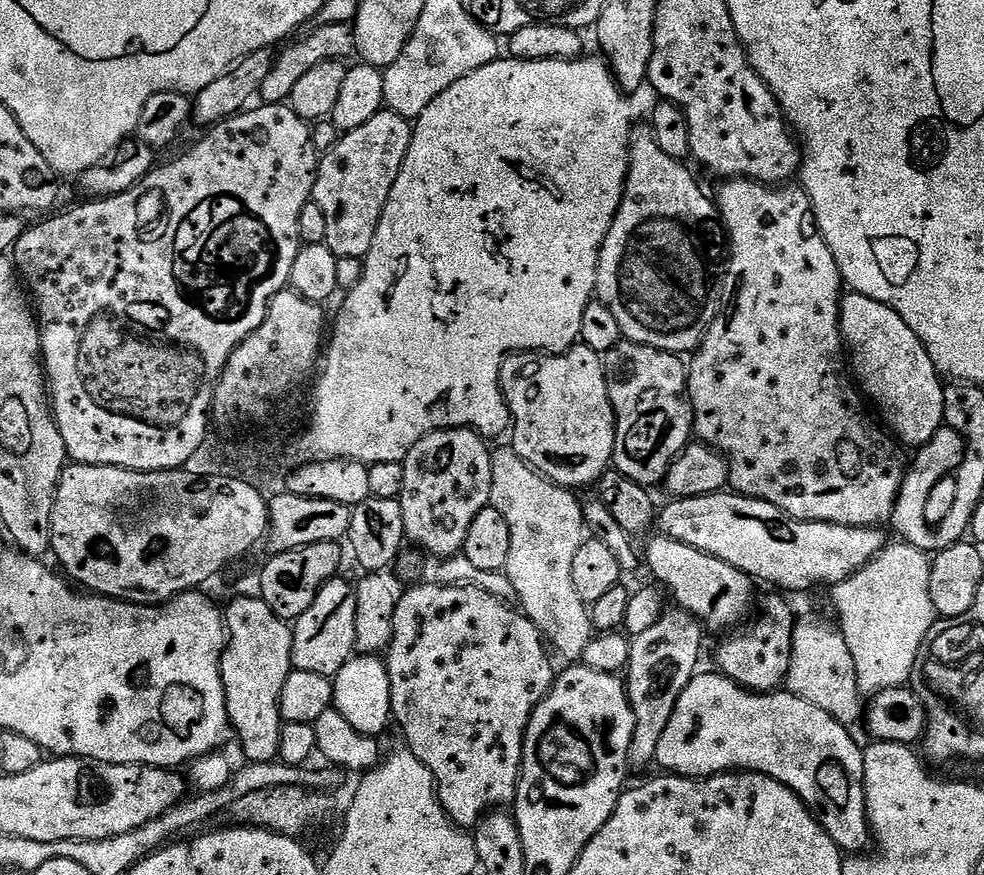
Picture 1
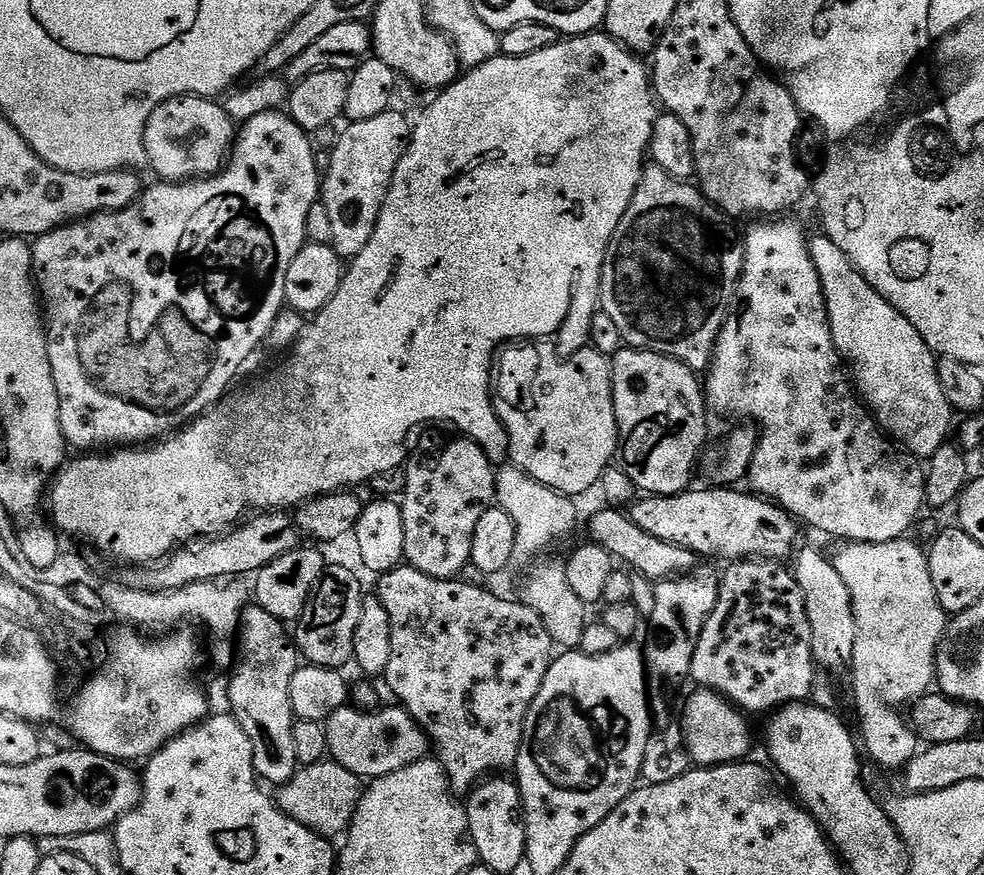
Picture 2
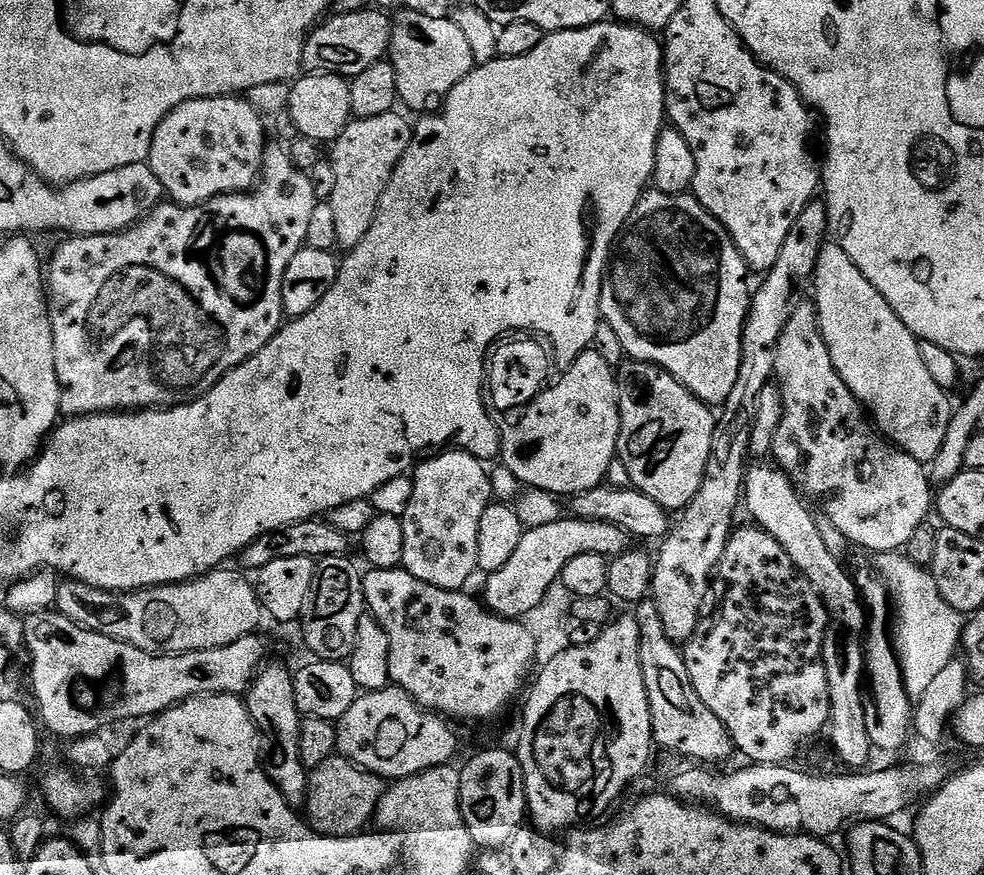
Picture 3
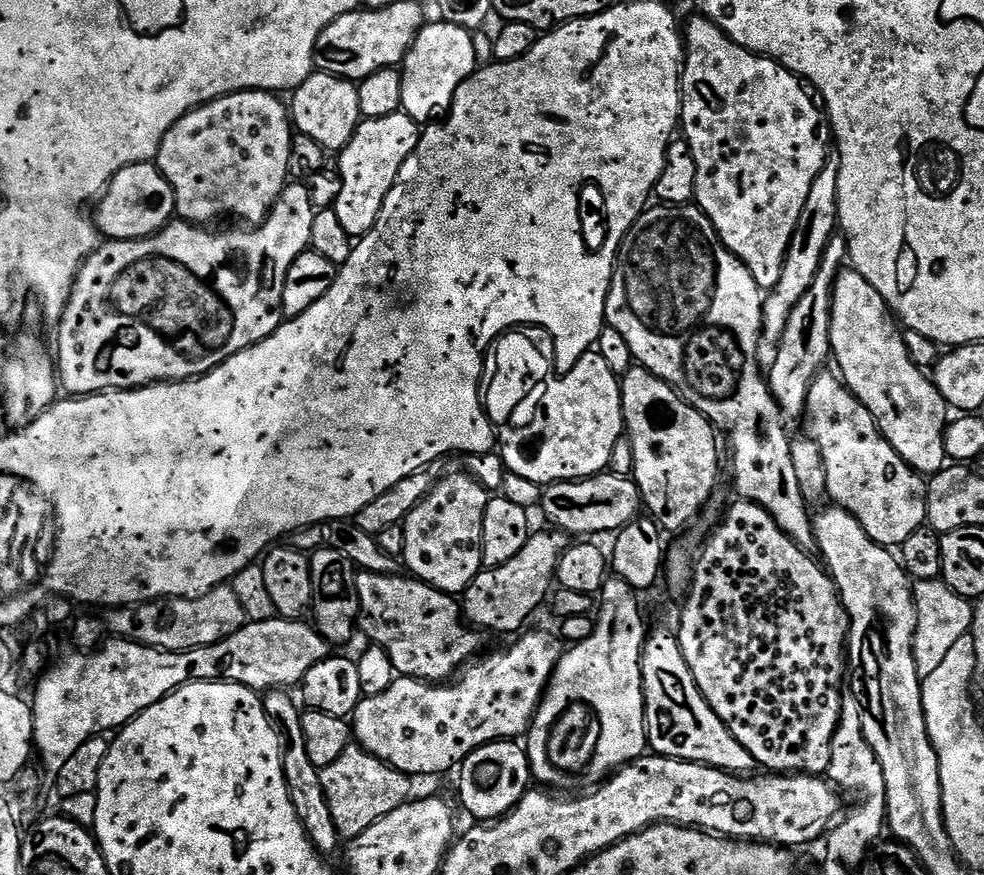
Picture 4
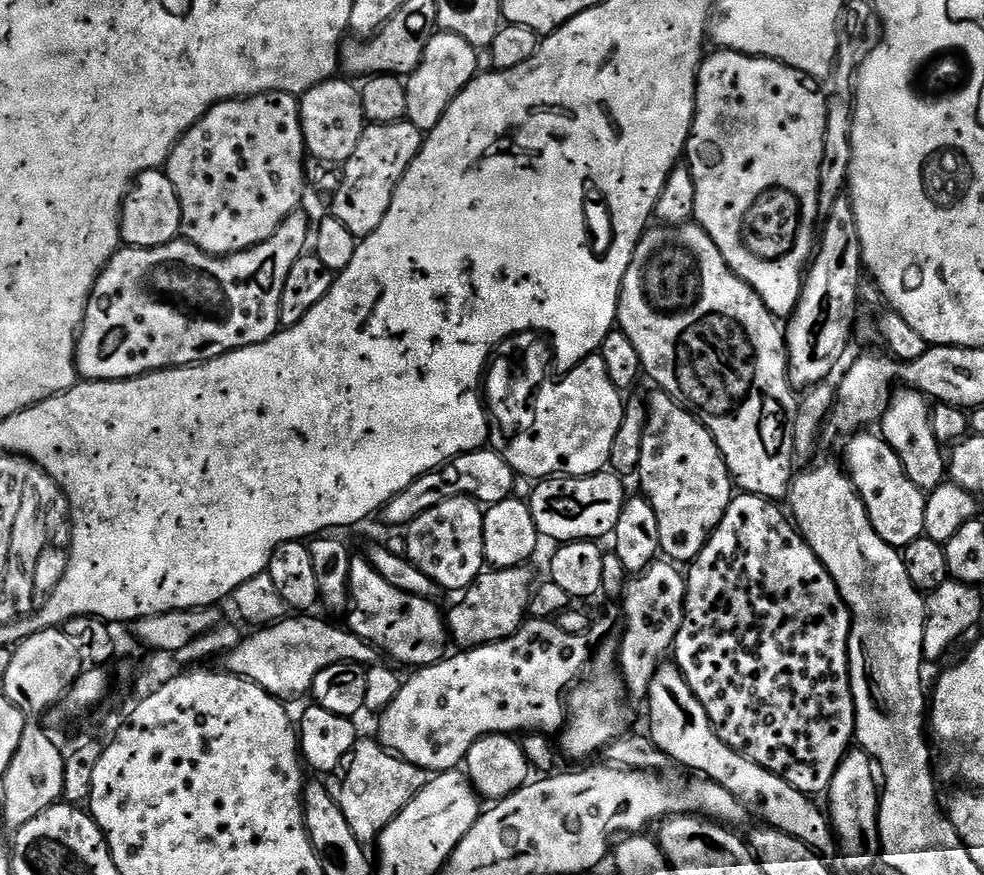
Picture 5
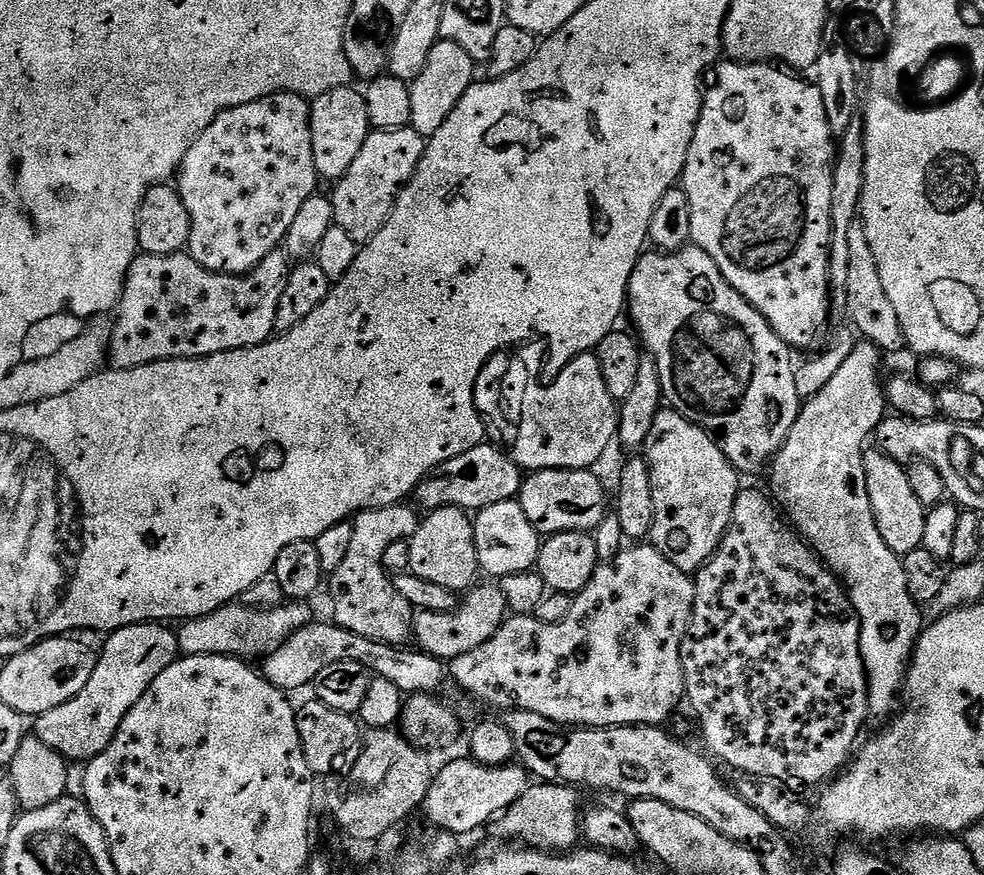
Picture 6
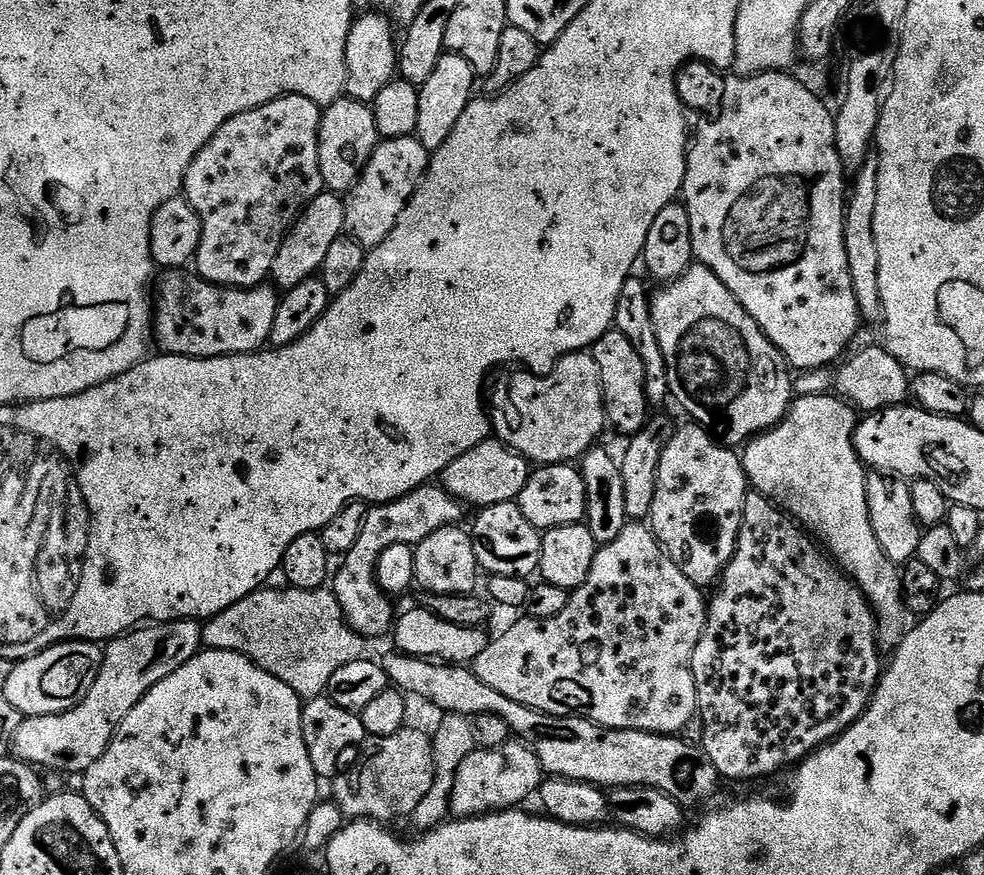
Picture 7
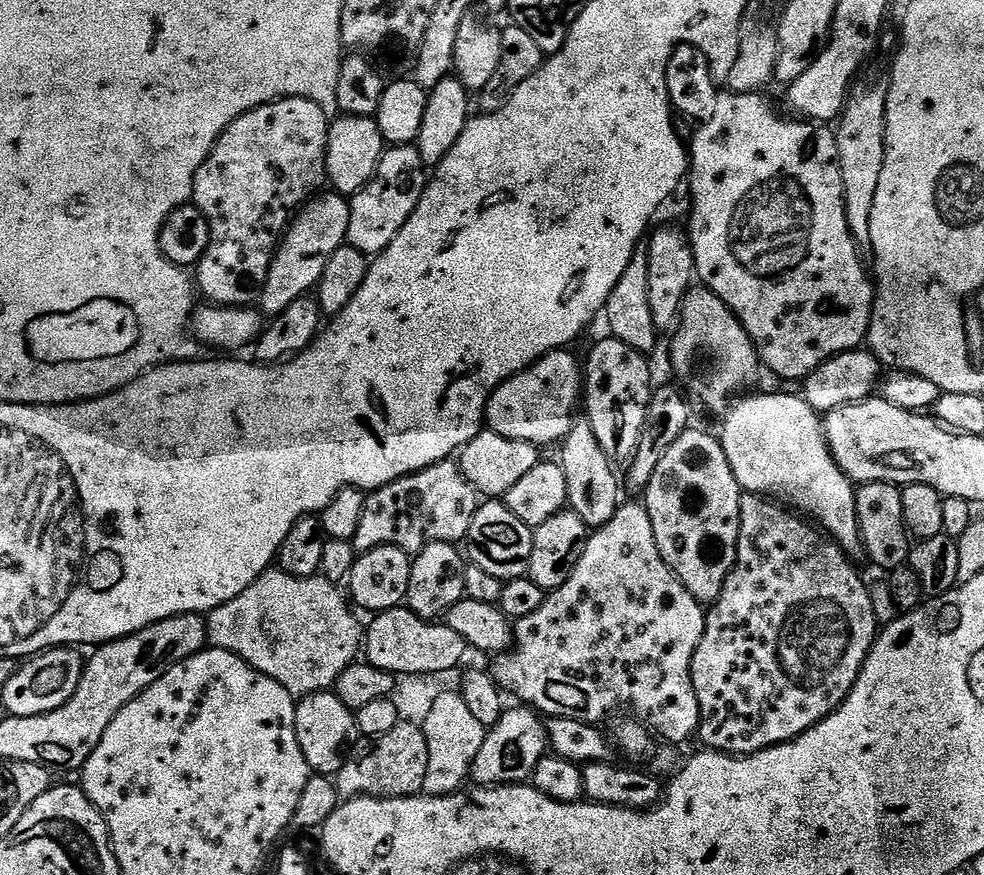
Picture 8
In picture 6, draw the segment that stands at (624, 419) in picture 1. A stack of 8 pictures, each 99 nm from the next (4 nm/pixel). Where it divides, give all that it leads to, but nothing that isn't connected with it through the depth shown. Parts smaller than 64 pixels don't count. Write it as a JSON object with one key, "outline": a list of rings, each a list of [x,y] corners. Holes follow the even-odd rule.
{"outline":[[[661,407],[658,418],[654,418],[654,427],[646,445],[646,459],[650,470],[650,482],[654,490],[654,522],[650,543],[678,570],[695,574],[718,550],[734,510],[736,495],[742,491],[741,473],[728,461],[726,454],[717,446],[715,439],[693,420],[688,420],[671,407]]]}

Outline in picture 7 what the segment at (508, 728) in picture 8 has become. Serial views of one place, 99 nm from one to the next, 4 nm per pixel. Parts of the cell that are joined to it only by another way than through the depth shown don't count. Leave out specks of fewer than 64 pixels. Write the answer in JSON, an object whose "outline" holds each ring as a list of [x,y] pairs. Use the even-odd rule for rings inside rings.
{"outline":[[[511,738],[497,748],[475,750],[457,768],[453,782],[451,815],[456,818],[465,816],[486,816],[490,812],[512,810],[523,800],[537,795],[540,781],[546,773],[541,768],[534,750],[530,750],[519,740]]]}

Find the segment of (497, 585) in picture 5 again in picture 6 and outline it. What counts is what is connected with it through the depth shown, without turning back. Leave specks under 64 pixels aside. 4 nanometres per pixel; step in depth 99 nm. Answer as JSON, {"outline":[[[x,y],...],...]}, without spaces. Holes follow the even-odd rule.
{"outline":[[[495,583],[482,584],[473,587],[461,599],[453,612],[417,611],[415,613],[414,640],[419,651],[439,660],[451,662],[462,654],[470,654],[470,650],[478,650],[478,646],[482,646],[482,642],[490,642],[490,638],[494,638],[494,634],[504,625],[504,621],[509,615],[508,602],[500,587]]]}

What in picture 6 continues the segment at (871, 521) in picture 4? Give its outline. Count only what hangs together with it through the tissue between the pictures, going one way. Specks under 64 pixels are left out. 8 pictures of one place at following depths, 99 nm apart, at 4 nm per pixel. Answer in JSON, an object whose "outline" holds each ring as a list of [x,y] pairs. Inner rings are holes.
{"outline":[[[868,450],[864,454],[866,466],[866,490],[870,494],[870,506],[874,510],[874,522],[878,526],[878,534],[903,558],[922,545],[922,534],[926,530],[926,509],[918,502],[914,490],[910,487],[905,465],[899,460],[890,458],[879,450]]]}

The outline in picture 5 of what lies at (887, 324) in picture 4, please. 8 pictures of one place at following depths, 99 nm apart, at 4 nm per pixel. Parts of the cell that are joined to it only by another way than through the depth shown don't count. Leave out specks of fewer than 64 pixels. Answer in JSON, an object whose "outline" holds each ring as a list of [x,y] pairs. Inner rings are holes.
{"outline":[[[915,390],[893,391],[878,421],[878,428],[885,442],[894,450],[894,454],[898,454],[910,480],[920,488],[921,492],[930,493],[939,484],[945,483],[946,452],[932,429],[929,401],[921,393]]]}

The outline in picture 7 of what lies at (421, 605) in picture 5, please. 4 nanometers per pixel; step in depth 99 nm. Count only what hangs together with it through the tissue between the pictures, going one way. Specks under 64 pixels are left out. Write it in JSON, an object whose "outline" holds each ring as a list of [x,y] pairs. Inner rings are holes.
{"outline":[[[429,482],[416,488],[389,504],[378,504],[368,509],[368,517],[364,519],[362,534],[358,534],[358,542],[349,552],[344,553],[340,569],[335,569],[330,580],[330,590],[342,608],[344,621],[358,633],[359,636],[384,636],[393,631],[394,611],[393,602],[387,592],[380,588],[376,580],[376,563],[379,556],[387,547],[395,543],[415,545],[425,536],[434,534],[440,528],[456,526],[461,523],[460,511],[462,505],[459,500],[447,492],[442,486]]]}

